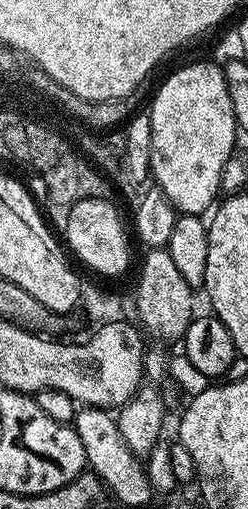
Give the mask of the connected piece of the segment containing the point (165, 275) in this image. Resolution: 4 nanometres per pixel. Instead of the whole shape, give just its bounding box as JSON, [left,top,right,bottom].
[136,248,194,342]

